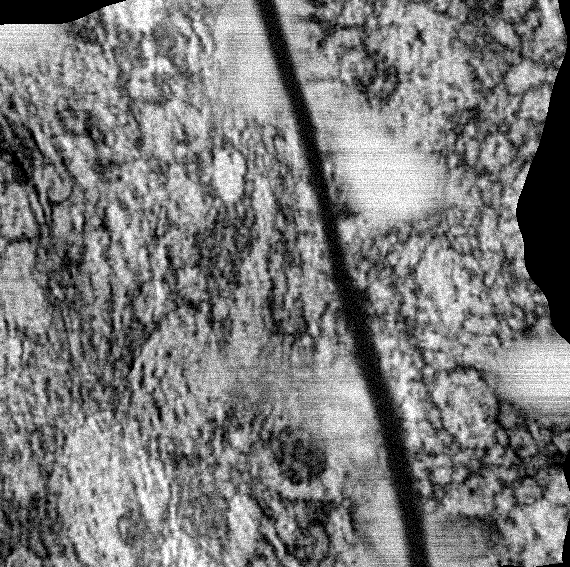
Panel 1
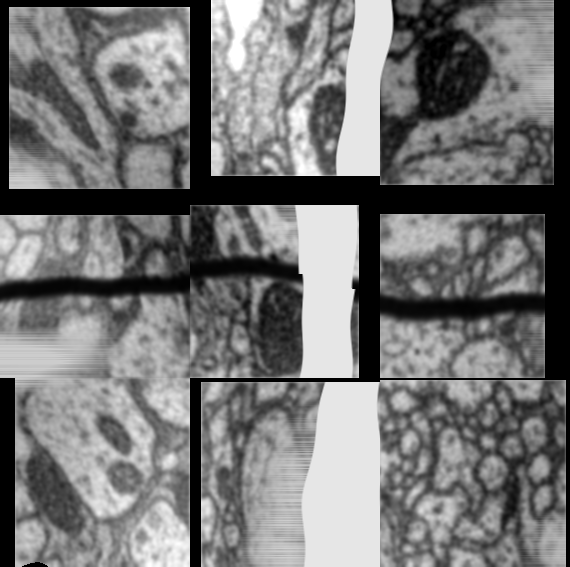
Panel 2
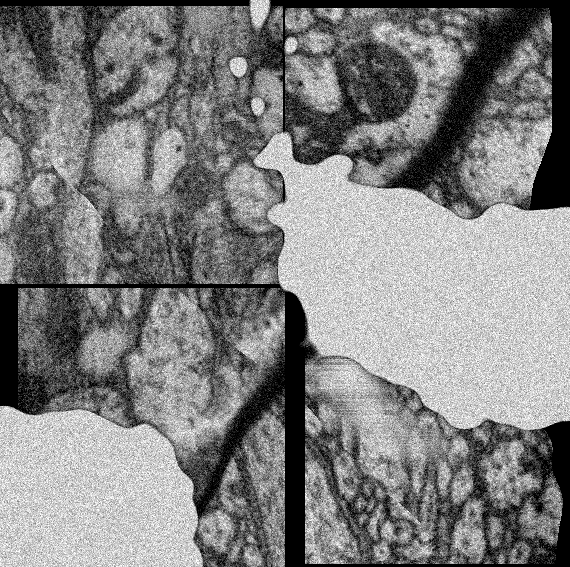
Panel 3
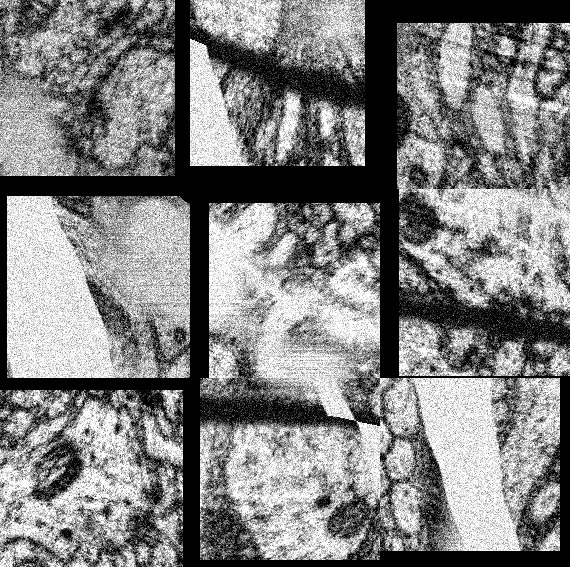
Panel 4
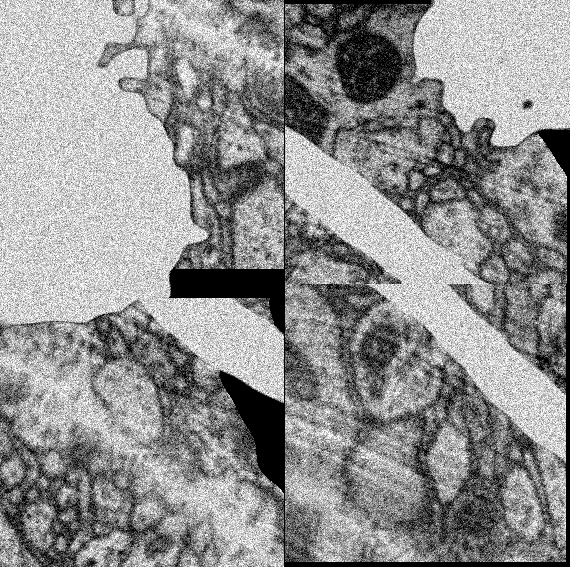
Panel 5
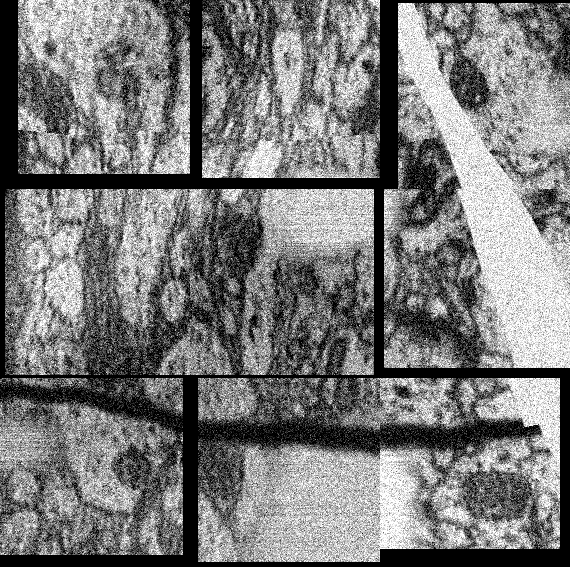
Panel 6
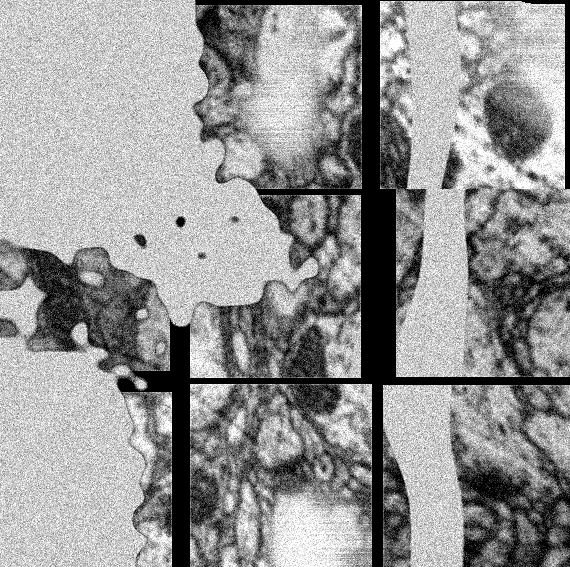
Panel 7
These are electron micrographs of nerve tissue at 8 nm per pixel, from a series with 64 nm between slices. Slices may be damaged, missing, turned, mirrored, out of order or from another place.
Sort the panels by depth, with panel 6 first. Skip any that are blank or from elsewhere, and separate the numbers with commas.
6, 1, 4, 7, 5, 2, 3

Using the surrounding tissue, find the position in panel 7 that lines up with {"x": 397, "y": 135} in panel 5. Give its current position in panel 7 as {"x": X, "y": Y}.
{"x": 561, "y": 210}

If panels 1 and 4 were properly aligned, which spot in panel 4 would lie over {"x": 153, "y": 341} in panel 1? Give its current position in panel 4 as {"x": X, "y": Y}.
{"x": 548, "y": 540}

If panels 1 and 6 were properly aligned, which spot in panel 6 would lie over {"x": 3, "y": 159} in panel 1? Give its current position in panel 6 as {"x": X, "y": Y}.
{"x": 39, "y": 112}

